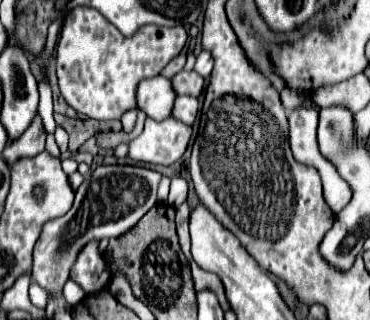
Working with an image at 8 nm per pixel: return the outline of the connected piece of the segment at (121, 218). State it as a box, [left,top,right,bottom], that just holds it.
[32,166,160,300]

